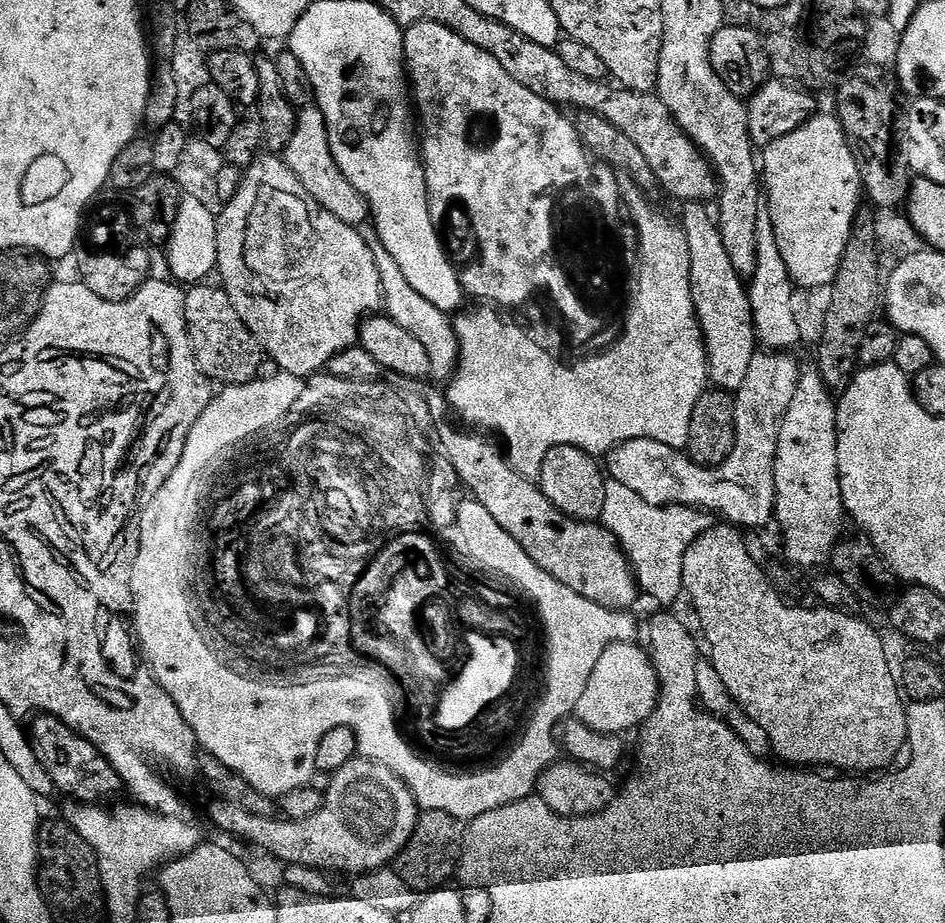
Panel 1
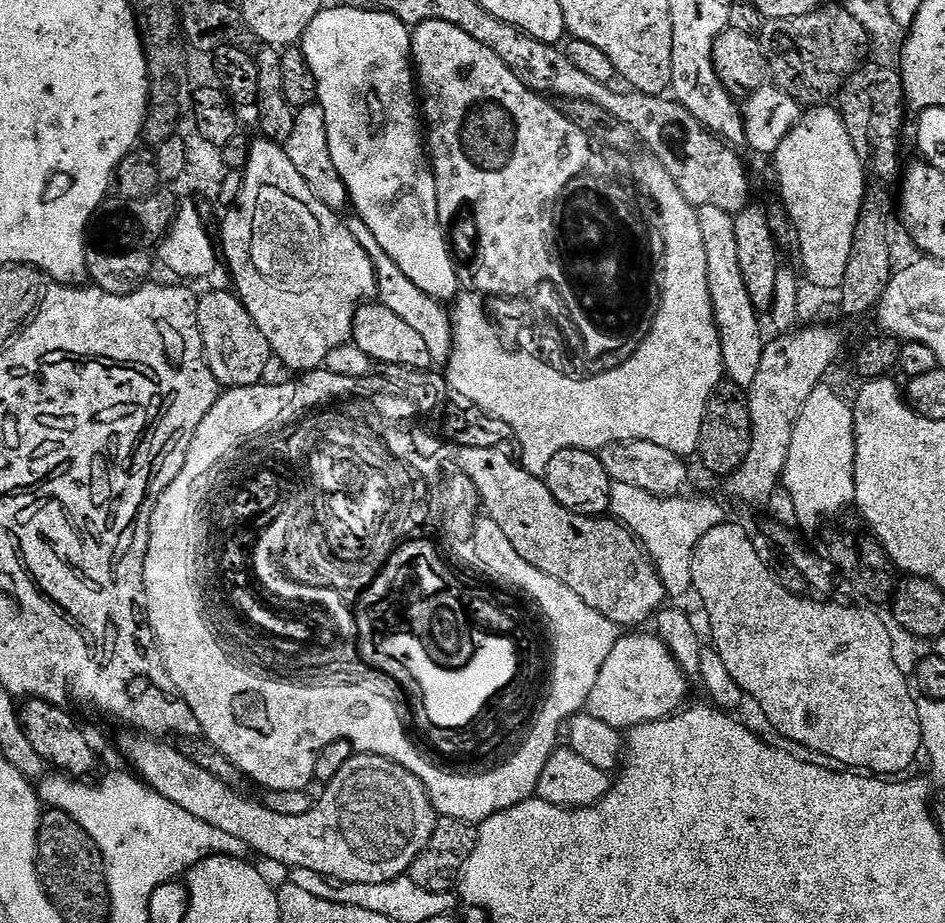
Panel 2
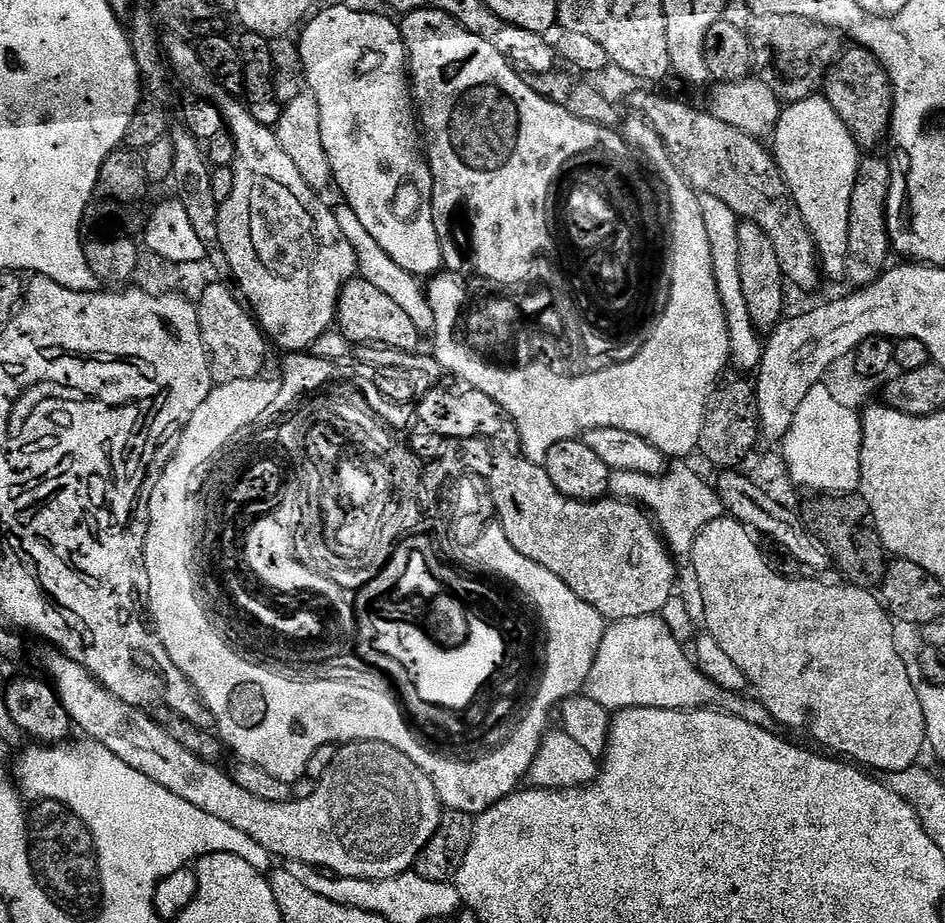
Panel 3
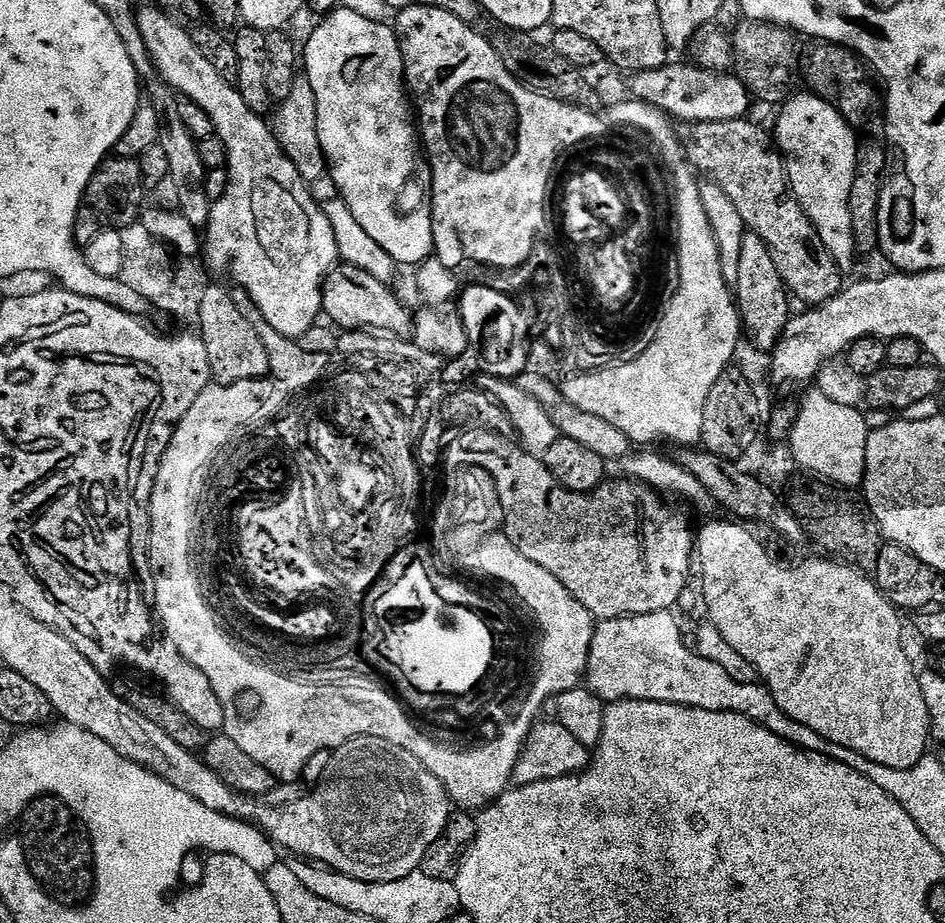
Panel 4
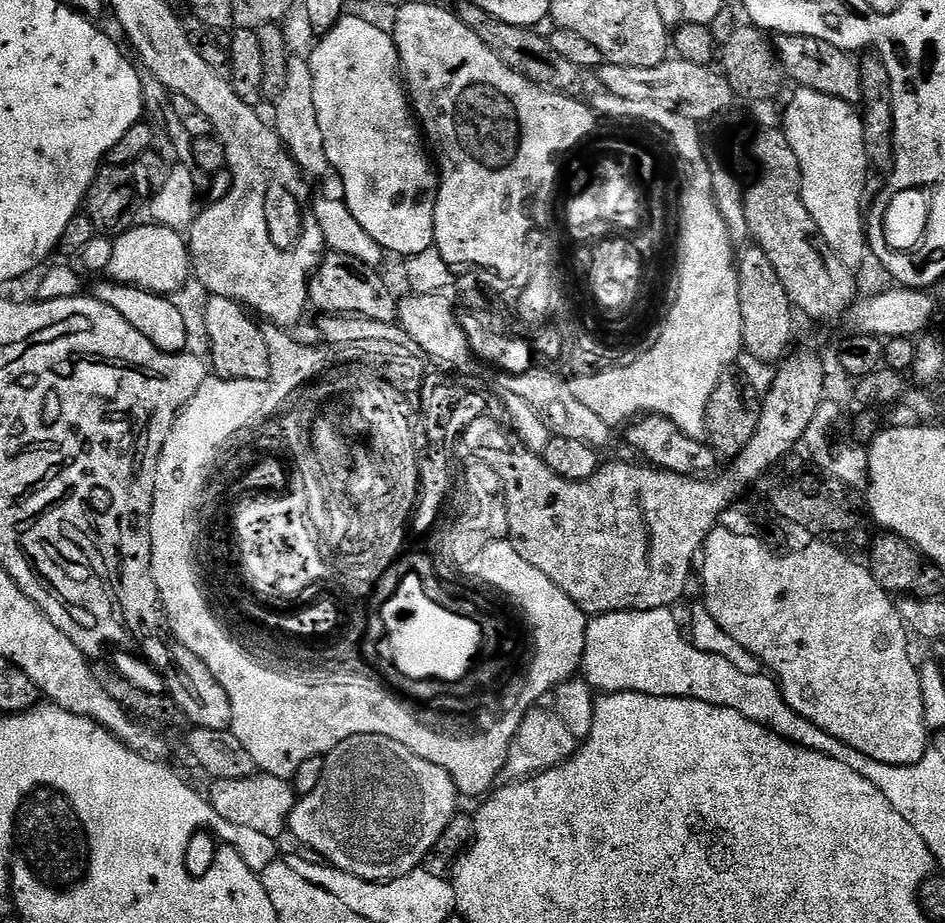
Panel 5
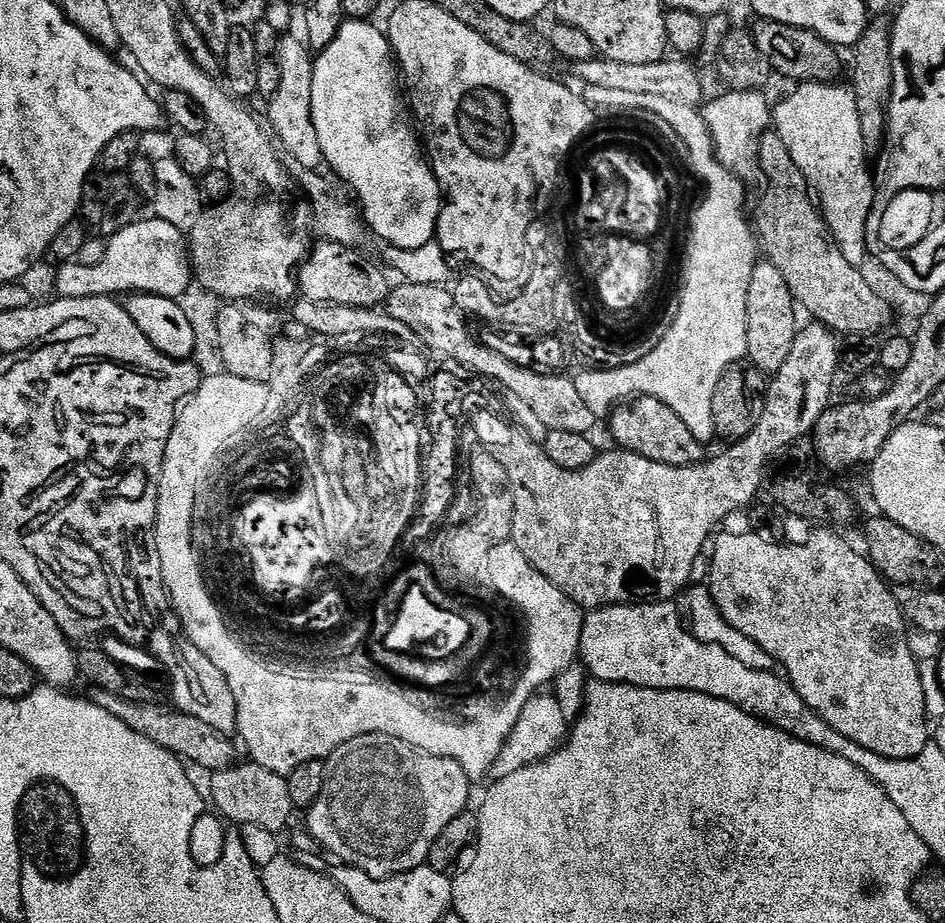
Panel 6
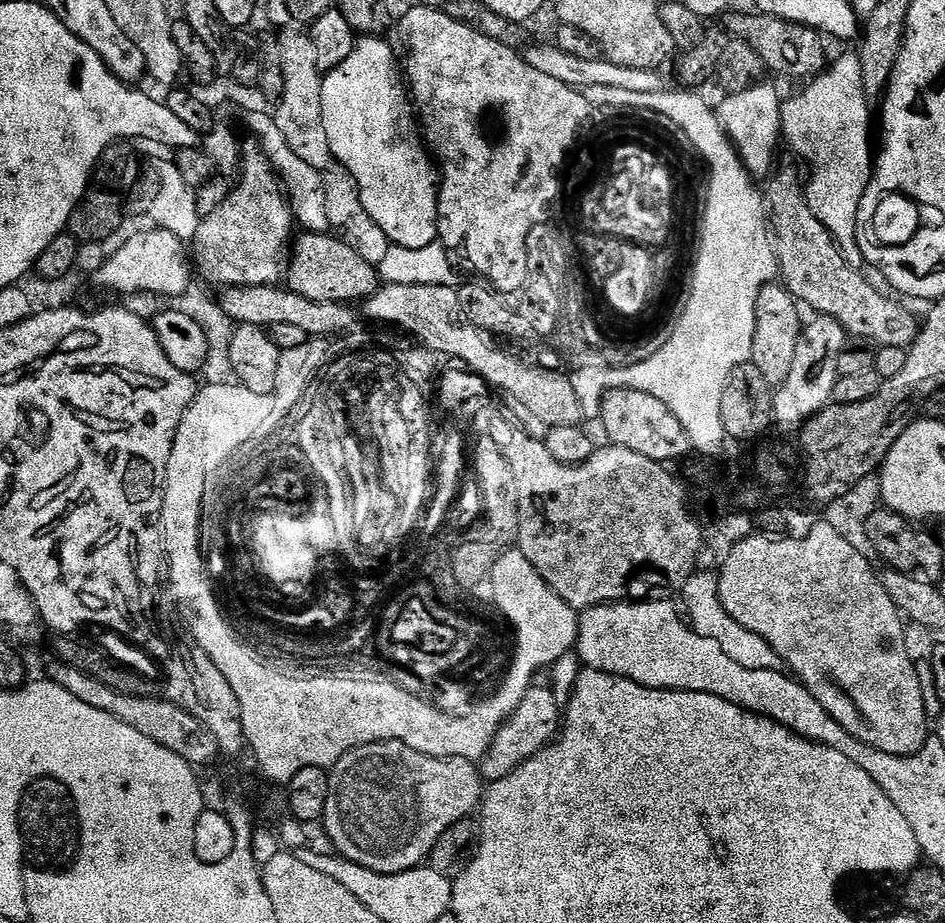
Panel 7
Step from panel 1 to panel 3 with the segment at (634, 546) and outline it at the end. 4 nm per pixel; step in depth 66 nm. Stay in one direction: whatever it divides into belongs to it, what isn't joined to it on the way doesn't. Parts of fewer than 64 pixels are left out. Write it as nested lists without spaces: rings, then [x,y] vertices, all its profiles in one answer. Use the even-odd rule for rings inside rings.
[[[676,468],[673,472],[668,470],[654,476],[638,472],[609,471],[608,491],[613,497],[629,501],[646,510],[659,535],[673,553],[691,553],[692,544],[699,532],[719,516],[725,515],[715,487],[709,482],[707,484],[692,468]]]

